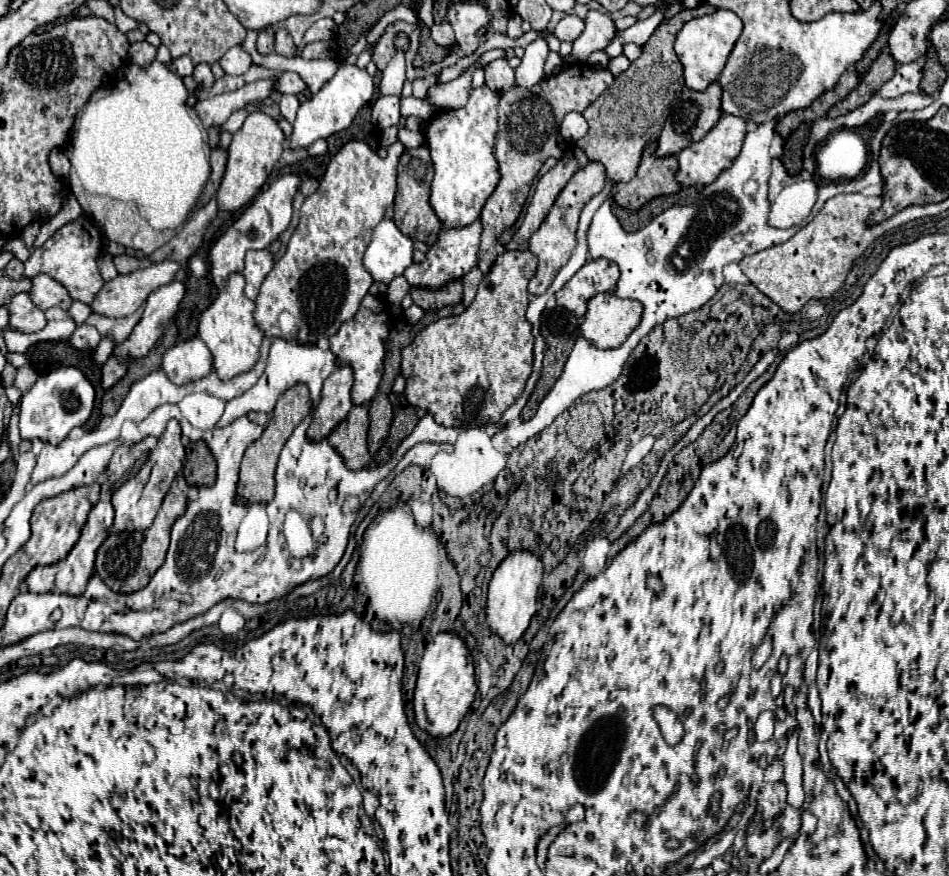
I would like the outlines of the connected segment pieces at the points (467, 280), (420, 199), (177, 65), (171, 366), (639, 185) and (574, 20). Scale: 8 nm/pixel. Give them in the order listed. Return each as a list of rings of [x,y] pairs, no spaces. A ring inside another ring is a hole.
[[[473,267],[467,275],[461,277],[461,283],[463,283],[463,305],[465,307],[471,305],[471,301],[475,297],[475,293],[477,293],[477,287],[479,287],[481,281],[483,281],[483,273],[481,273],[479,267]]]
[[[425,145],[415,149],[405,149],[405,153],[399,159],[399,175],[397,175],[397,195],[395,195],[395,215],[393,221],[399,227],[399,231],[407,237],[417,237],[419,241],[433,243],[435,233],[441,229],[441,221],[433,213],[429,205],[429,189],[433,179],[433,167],[431,157]],[[409,155],[409,161],[407,161]]]
[[[183,55],[183,57],[179,57],[179,59],[175,59],[173,61],[173,71],[179,75],[179,77],[187,77],[187,75],[191,75],[193,73],[193,61],[191,61],[191,57],[187,57],[187,55]]]
[[[193,337],[189,341],[169,347],[163,355],[161,369],[165,371],[169,381],[175,385],[197,381],[213,369],[211,351],[199,337]]]
[[[649,145],[643,151],[643,159],[637,169],[637,175],[629,183],[613,185],[613,199],[621,207],[629,211],[637,211],[653,197],[677,193],[681,187],[675,181],[675,173],[677,173],[677,159],[657,157],[655,145]]]
[[[565,15],[553,29],[553,35],[559,41],[573,41],[575,37],[579,37],[581,31],[583,31],[583,21],[575,15]]]

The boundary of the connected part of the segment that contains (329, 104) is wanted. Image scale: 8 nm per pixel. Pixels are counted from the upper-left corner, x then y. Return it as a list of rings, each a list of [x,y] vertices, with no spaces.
[[[343,63],[327,85],[323,85],[309,101],[301,103],[297,111],[297,119],[293,123],[293,135],[291,135],[289,147],[305,149],[317,139],[325,139],[333,133],[347,129],[355,119],[357,111],[373,97],[373,91],[375,91],[375,83],[373,83],[373,77],[367,73],[367,69]]]

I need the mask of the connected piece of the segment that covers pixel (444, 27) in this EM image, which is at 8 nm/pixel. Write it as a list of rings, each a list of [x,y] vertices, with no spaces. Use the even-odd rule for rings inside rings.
[[[446,23],[434,24],[430,28],[431,38],[443,47],[450,46],[455,42],[454,31],[451,25]]]

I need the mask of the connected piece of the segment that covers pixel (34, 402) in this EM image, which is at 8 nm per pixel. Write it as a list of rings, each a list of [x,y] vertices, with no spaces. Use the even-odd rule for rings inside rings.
[[[63,367],[47,375],[39,375],[35,385],[23,395],[19,413],[21,439],[41,439],[51,445],[59,445],[73,427],[83,425],[93,409],[95,389],[85,375],[75,367]]]

